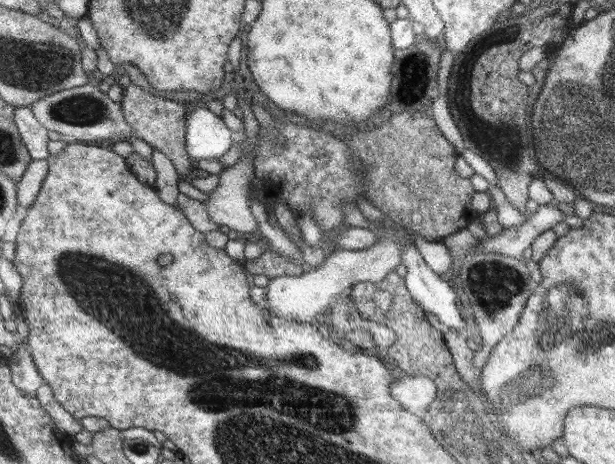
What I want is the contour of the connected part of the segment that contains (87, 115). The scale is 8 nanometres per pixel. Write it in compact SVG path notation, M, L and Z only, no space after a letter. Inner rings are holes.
M92 84L52 93L34 101L29 105L29 108L35 119L45 129L55 131L70 141L90 143L96 140L109 139L111 135L119 134L123 141L127 136L136 137L124 120L120 103L111 101L105 92L101 92Z

